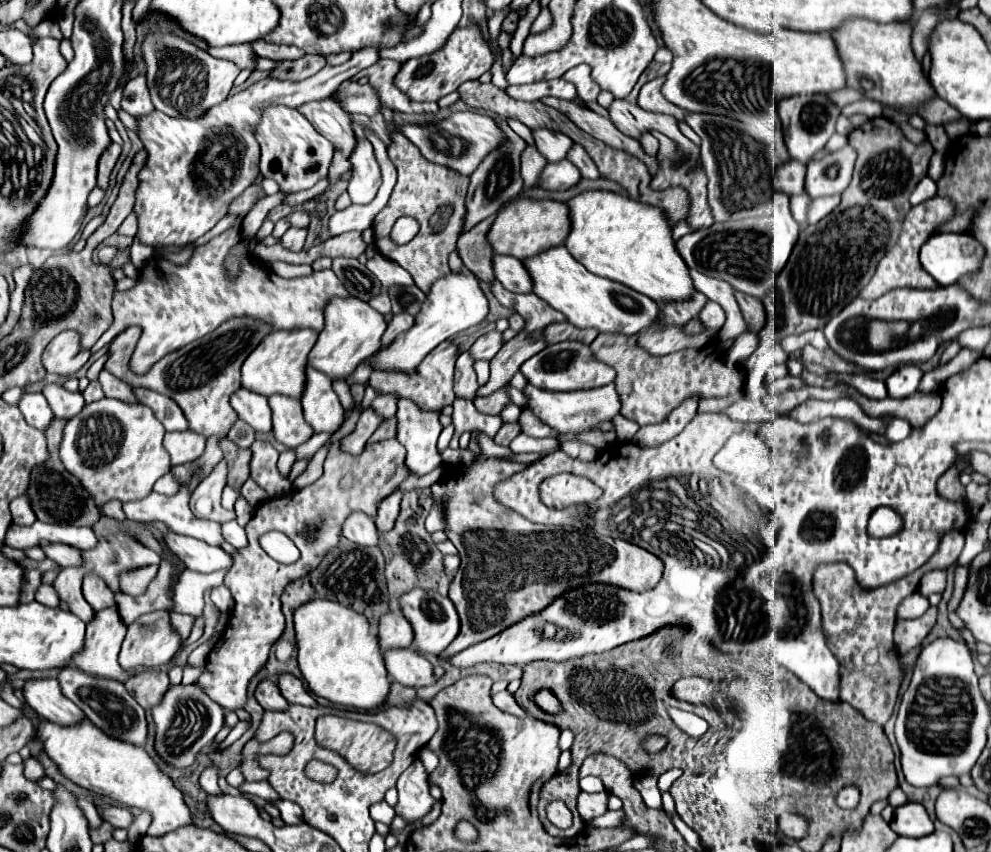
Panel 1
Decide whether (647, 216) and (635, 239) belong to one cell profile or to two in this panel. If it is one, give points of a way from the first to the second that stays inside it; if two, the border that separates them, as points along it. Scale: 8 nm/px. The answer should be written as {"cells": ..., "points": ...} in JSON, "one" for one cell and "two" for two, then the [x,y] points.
{"cells":"one","points":[[639,228]]}

